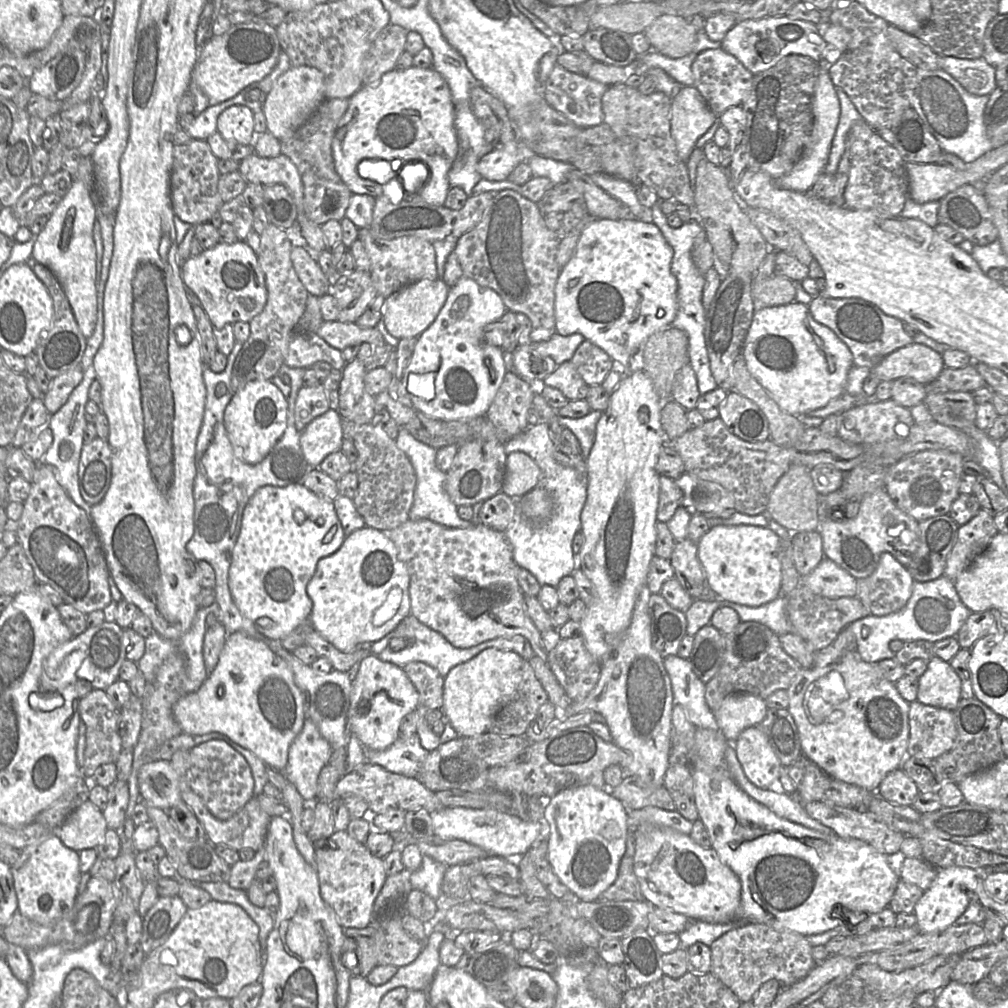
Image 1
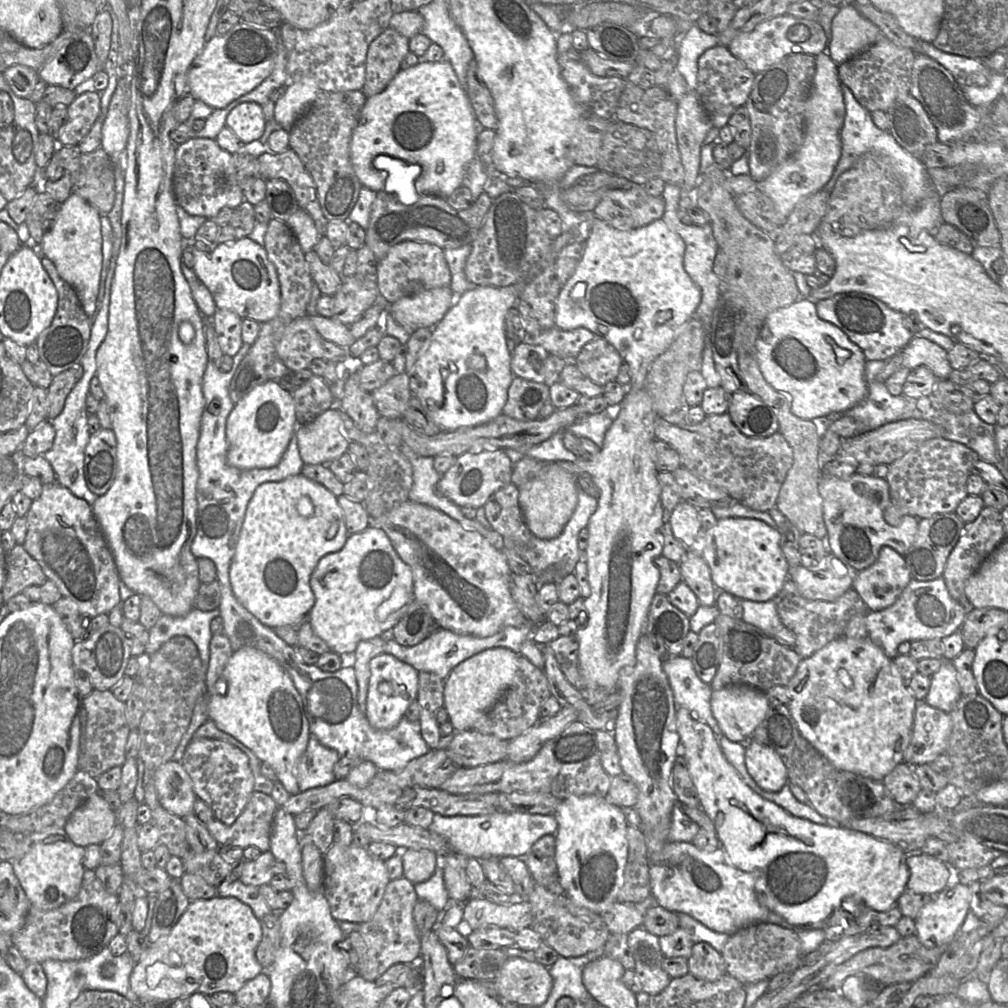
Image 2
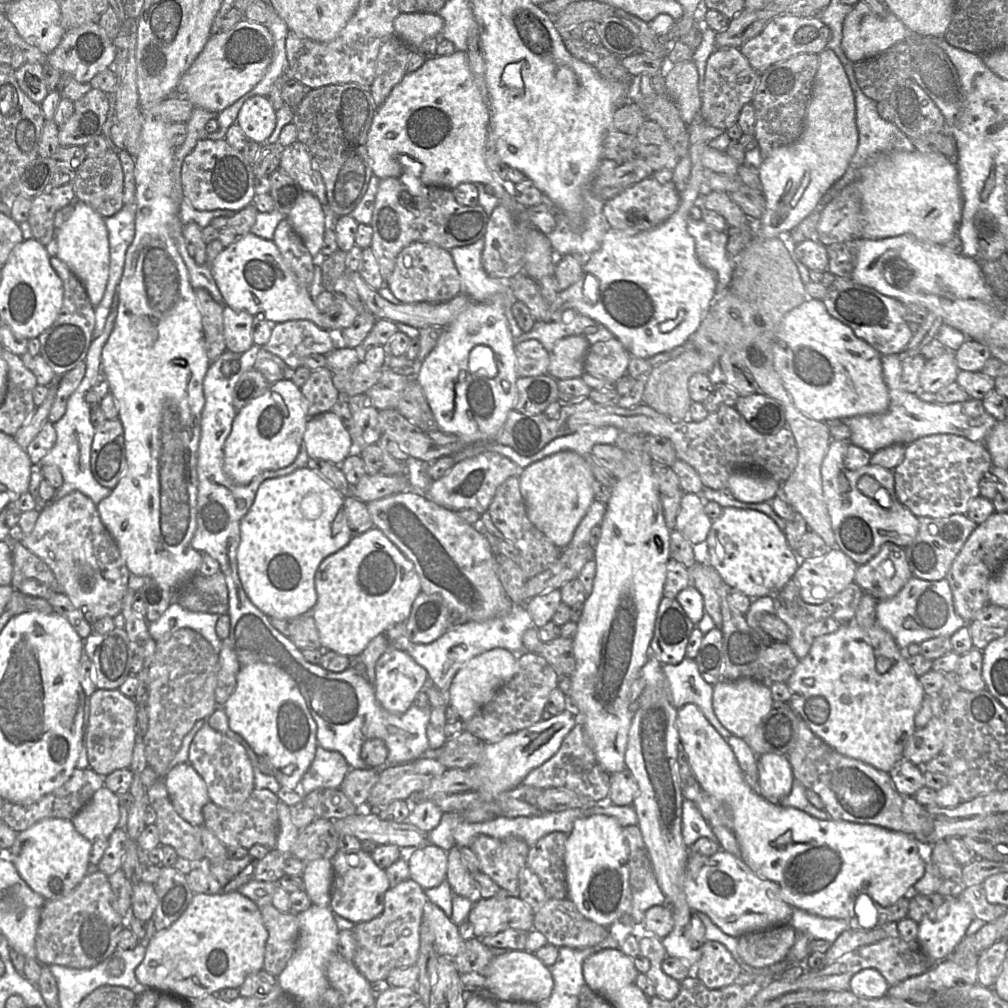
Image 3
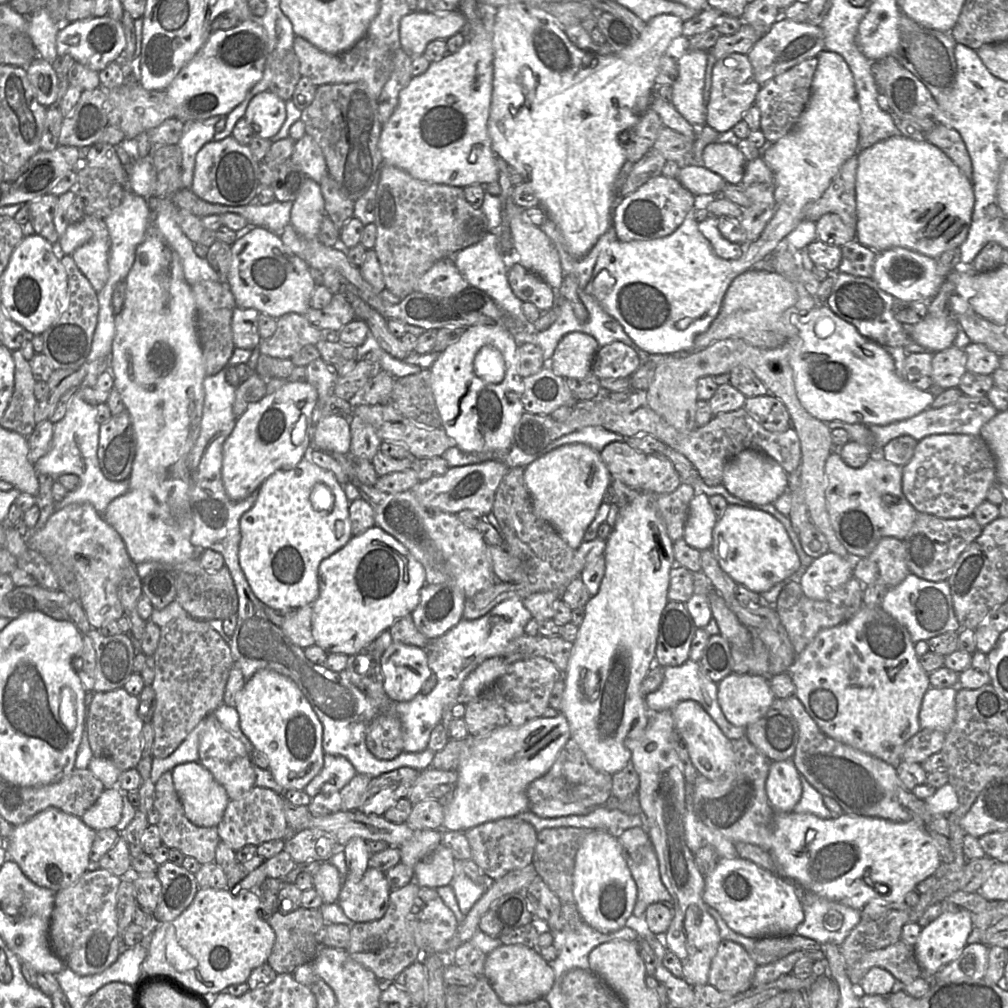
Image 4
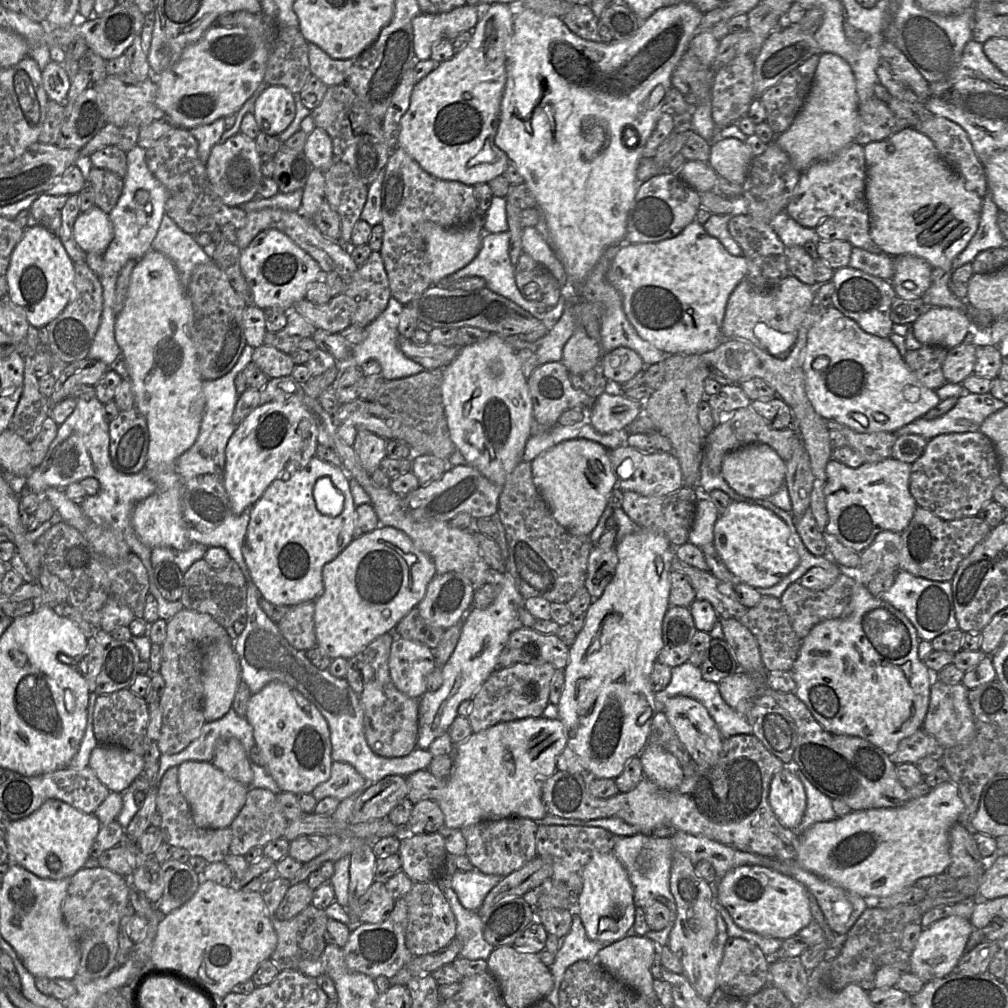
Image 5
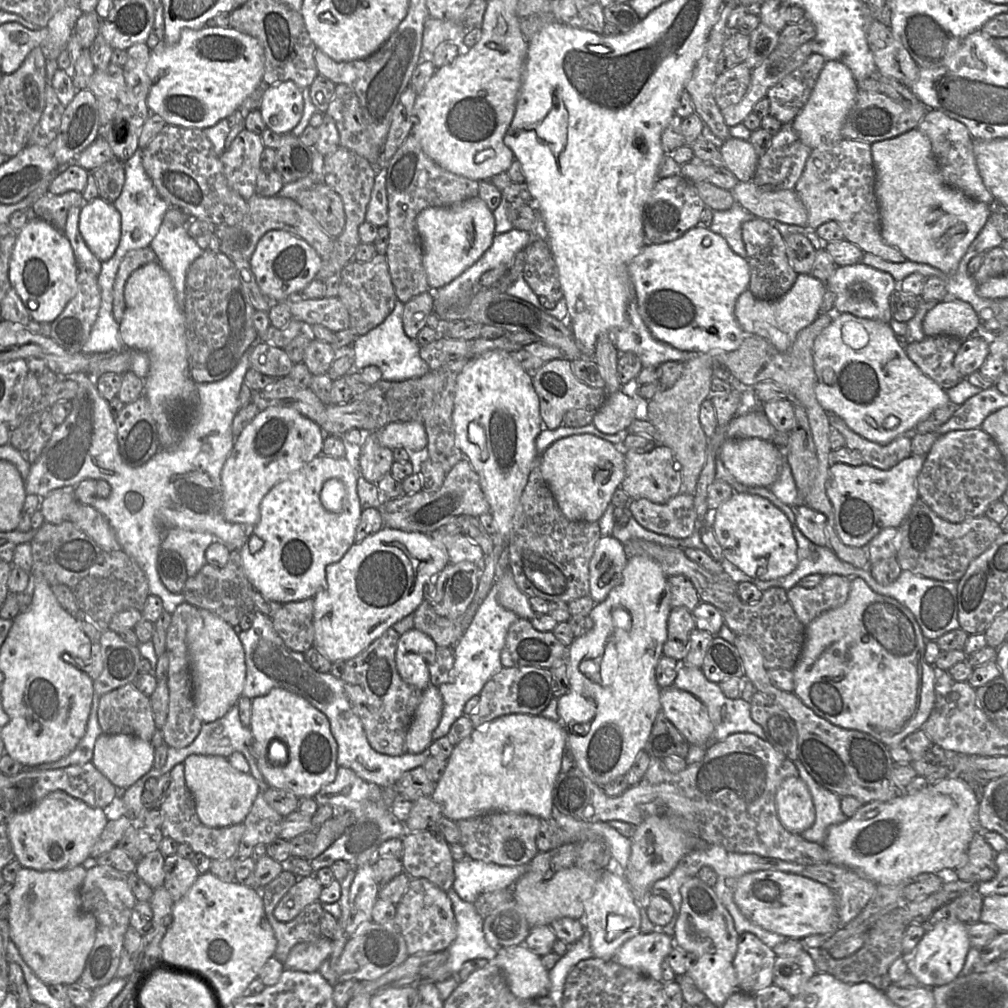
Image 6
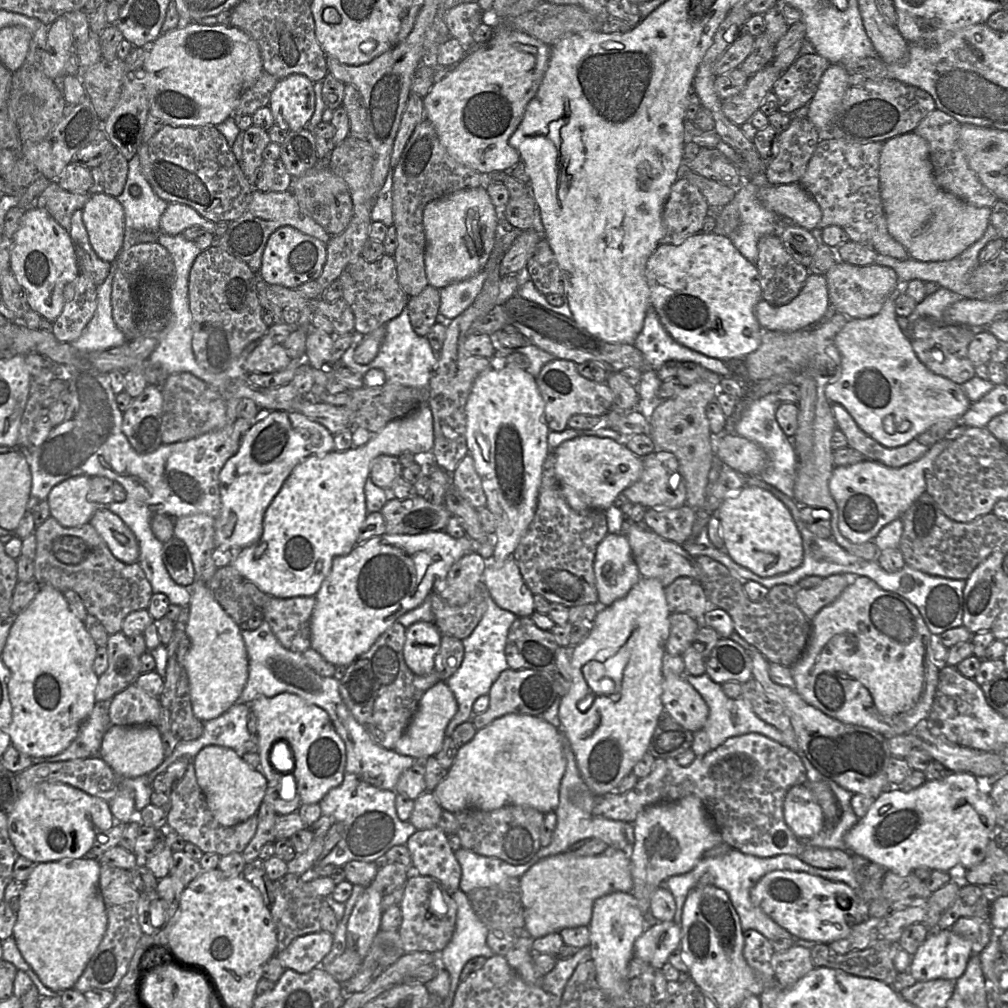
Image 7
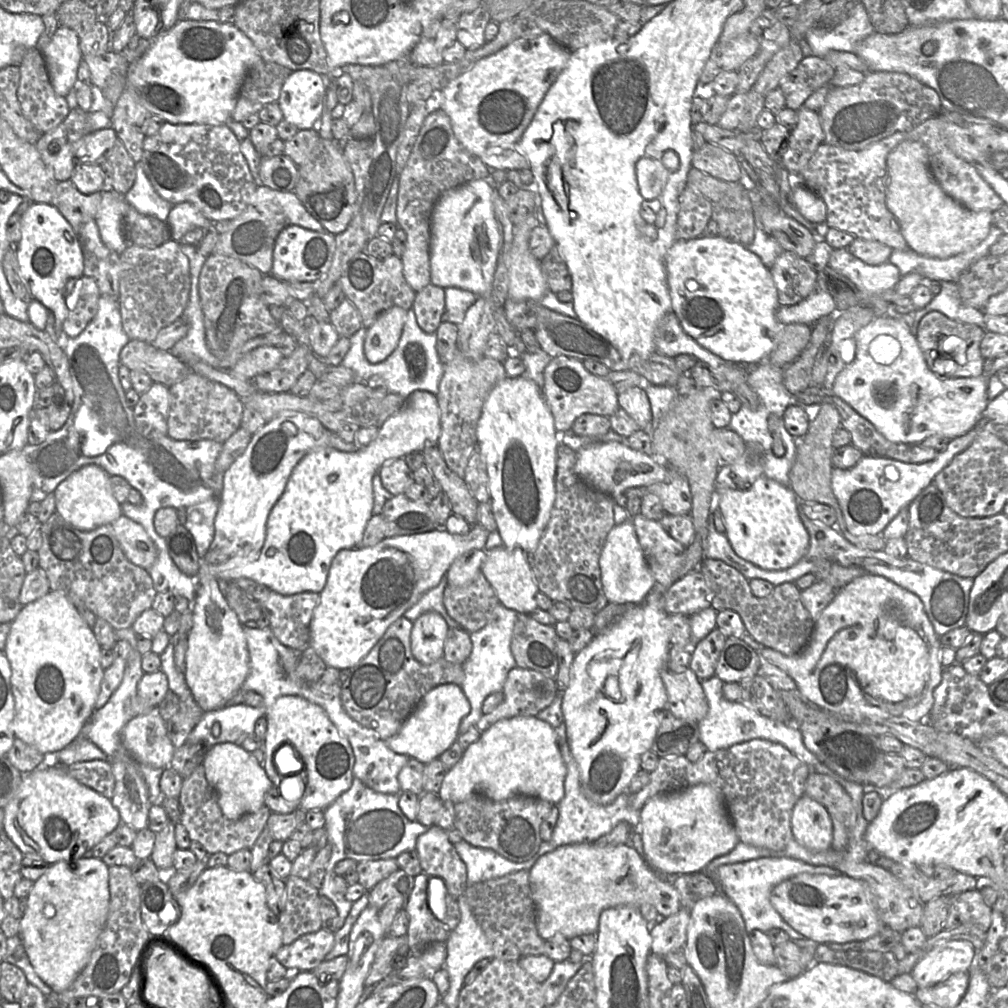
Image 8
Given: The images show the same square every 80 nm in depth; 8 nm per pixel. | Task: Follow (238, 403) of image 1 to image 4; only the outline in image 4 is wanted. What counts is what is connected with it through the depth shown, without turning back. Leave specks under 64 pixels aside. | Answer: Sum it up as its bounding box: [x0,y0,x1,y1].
[222,381,318,501]

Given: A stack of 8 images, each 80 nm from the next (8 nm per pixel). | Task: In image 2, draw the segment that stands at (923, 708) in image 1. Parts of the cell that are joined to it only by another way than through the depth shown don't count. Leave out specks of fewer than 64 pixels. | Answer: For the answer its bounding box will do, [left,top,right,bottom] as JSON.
[904,700,952,766]

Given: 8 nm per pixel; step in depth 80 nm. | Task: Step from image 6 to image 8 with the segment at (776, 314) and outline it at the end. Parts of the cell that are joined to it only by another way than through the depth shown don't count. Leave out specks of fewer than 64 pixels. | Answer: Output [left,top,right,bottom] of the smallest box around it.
[776,272,840,326]

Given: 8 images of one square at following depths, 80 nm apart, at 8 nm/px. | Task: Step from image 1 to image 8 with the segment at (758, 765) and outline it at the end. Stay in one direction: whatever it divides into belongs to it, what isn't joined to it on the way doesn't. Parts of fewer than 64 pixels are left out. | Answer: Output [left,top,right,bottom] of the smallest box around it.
[791,794,833,852]

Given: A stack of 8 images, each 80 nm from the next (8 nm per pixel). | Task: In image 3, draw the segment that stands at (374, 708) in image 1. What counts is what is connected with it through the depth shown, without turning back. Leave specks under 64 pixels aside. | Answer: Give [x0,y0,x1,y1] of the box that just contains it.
[375,648,429,713]

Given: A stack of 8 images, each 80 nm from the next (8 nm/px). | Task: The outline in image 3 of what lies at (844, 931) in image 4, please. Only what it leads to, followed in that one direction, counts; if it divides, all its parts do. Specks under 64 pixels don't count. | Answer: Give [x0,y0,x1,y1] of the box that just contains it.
[787,909,849,944]

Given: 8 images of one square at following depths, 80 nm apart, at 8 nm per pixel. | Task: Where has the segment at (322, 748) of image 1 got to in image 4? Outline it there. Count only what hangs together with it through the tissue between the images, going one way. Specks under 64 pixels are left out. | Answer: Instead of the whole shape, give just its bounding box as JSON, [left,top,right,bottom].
[304,755,357,798]

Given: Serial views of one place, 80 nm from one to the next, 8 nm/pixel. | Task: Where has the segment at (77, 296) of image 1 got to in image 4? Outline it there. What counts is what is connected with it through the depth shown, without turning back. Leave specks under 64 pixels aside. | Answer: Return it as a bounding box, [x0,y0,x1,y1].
[71,214,110,293]

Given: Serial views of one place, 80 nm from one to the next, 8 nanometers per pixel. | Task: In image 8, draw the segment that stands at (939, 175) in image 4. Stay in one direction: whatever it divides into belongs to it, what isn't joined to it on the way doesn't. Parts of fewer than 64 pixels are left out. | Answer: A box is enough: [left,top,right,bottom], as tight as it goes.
[886,140,992,259]

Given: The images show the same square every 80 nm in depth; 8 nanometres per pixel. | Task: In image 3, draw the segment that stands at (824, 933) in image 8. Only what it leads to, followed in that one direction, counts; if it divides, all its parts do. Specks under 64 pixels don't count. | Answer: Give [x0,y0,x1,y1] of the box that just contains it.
[684,849,794,938]

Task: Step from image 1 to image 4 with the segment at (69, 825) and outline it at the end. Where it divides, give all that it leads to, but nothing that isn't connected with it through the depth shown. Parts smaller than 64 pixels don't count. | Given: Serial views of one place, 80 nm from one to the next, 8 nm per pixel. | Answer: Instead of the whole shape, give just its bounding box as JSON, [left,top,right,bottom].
[80,788,122,832]

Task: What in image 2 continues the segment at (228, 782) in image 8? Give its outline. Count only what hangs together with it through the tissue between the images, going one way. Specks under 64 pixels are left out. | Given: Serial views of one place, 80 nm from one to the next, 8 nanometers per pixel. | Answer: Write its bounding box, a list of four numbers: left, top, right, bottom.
[154,760,197,817]

